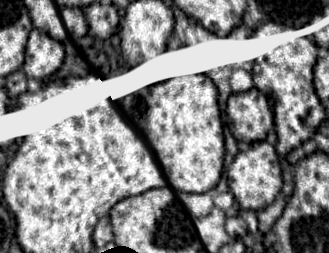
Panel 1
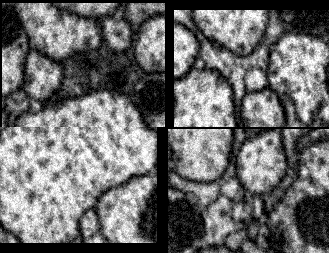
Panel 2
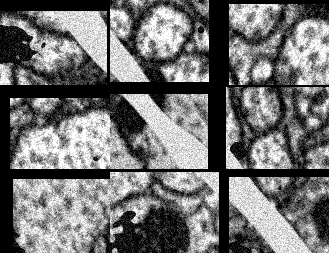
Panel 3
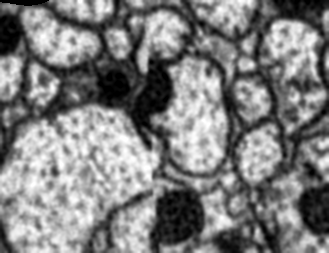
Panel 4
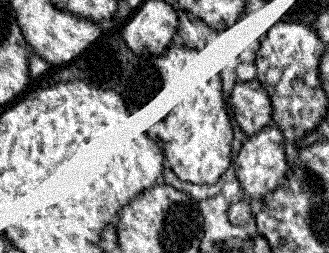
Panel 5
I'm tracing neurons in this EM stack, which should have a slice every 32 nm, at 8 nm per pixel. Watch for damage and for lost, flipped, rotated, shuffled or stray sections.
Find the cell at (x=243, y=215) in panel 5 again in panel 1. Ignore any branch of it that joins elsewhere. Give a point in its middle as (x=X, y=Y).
(x=237, y=226)

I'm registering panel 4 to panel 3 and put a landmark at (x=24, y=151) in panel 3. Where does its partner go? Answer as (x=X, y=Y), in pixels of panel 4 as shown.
(x=22, y=142)

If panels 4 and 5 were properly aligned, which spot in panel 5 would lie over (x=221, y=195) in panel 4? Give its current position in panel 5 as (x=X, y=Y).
(x=222, y=202)

